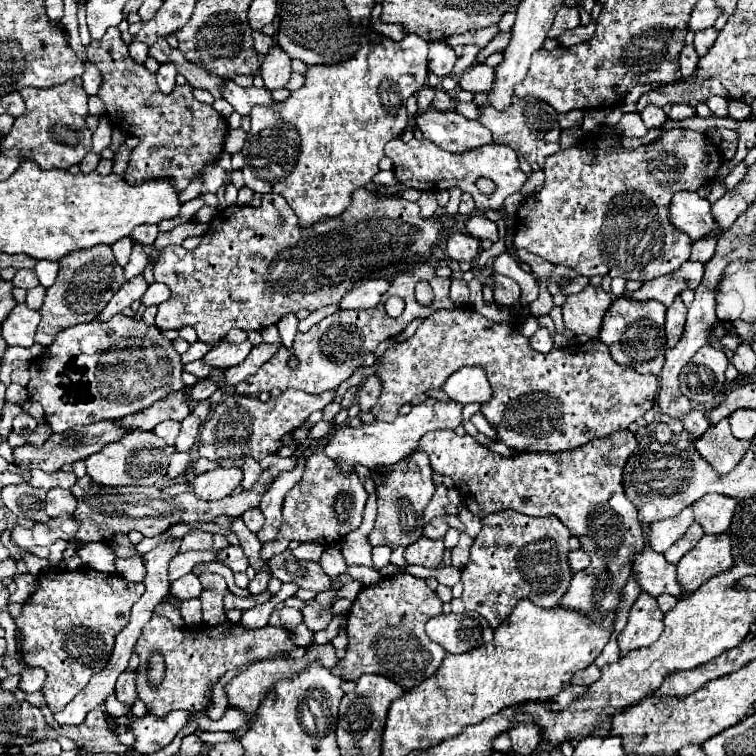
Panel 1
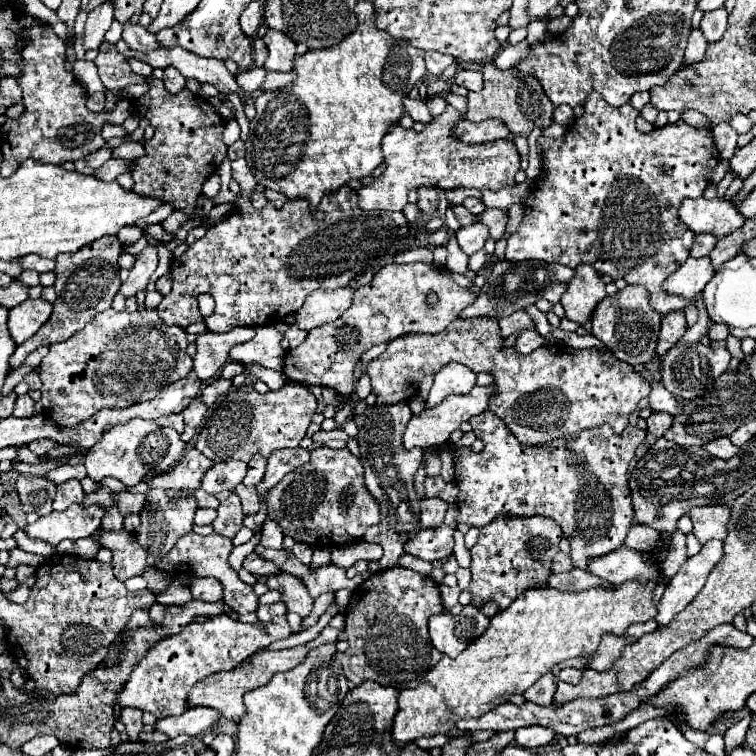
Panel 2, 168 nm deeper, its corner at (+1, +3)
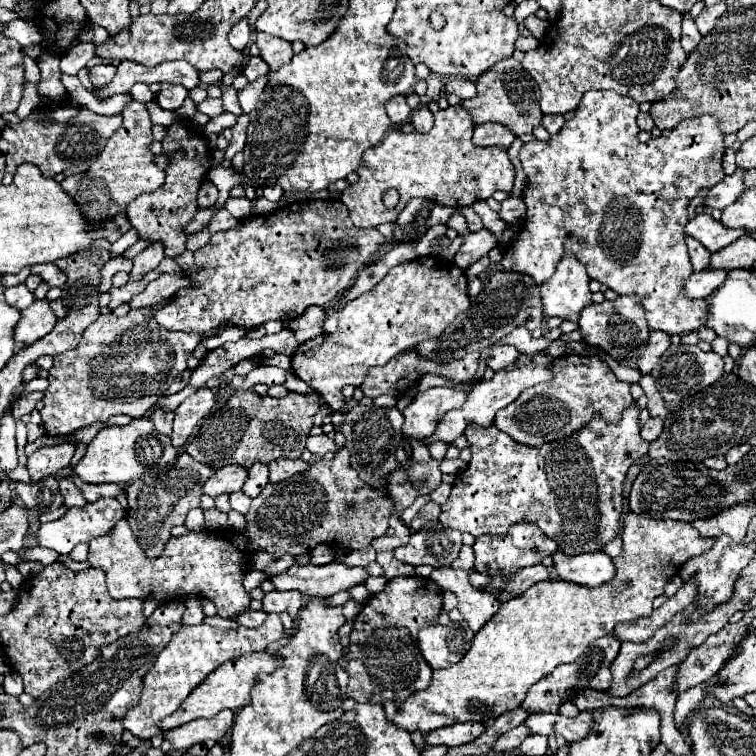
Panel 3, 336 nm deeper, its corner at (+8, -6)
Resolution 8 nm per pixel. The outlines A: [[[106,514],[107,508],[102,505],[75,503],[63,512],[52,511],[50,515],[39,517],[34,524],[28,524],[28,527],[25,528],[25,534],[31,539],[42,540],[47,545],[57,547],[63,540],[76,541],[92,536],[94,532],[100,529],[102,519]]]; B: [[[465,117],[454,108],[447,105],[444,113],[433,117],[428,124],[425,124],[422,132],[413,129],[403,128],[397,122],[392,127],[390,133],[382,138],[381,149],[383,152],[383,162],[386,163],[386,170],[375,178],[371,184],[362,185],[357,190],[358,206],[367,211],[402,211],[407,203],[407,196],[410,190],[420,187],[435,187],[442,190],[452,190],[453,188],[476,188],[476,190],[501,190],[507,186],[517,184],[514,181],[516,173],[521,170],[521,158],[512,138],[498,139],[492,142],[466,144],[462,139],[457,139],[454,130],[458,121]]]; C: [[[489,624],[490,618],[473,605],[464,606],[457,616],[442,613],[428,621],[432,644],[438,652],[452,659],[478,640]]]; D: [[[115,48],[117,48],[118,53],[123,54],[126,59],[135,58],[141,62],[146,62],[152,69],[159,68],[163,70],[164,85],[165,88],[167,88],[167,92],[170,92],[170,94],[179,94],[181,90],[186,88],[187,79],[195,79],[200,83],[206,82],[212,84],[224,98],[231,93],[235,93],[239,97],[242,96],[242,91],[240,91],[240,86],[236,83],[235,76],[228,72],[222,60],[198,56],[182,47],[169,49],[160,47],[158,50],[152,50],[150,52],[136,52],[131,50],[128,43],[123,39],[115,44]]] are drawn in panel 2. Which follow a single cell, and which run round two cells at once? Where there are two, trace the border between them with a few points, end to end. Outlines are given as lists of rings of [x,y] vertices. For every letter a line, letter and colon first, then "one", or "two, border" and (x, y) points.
A: one
B: one
C: one
D: two, border (163, 70), (166, 67), (172, 66), (187, 78)

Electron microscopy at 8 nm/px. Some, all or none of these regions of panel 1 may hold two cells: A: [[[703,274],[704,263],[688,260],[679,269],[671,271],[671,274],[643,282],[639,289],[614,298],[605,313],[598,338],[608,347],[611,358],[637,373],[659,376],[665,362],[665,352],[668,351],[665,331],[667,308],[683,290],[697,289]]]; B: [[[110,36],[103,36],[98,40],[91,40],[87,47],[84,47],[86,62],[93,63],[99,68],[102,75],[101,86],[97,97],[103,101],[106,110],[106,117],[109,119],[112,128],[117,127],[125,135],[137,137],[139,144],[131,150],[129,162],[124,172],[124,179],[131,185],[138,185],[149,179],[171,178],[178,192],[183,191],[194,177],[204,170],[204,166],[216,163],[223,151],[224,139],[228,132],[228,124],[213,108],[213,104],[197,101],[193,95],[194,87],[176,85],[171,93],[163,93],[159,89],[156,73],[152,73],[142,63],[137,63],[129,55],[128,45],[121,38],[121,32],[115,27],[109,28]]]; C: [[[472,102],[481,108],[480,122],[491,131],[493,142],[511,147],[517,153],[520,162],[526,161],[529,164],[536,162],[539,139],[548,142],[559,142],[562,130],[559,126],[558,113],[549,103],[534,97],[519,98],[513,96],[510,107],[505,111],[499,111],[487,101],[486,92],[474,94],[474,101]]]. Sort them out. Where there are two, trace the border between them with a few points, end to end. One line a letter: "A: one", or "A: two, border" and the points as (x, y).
A: two, border (622, 296), (635, 301), (658, 300), (667, 307)
B: one
C: one

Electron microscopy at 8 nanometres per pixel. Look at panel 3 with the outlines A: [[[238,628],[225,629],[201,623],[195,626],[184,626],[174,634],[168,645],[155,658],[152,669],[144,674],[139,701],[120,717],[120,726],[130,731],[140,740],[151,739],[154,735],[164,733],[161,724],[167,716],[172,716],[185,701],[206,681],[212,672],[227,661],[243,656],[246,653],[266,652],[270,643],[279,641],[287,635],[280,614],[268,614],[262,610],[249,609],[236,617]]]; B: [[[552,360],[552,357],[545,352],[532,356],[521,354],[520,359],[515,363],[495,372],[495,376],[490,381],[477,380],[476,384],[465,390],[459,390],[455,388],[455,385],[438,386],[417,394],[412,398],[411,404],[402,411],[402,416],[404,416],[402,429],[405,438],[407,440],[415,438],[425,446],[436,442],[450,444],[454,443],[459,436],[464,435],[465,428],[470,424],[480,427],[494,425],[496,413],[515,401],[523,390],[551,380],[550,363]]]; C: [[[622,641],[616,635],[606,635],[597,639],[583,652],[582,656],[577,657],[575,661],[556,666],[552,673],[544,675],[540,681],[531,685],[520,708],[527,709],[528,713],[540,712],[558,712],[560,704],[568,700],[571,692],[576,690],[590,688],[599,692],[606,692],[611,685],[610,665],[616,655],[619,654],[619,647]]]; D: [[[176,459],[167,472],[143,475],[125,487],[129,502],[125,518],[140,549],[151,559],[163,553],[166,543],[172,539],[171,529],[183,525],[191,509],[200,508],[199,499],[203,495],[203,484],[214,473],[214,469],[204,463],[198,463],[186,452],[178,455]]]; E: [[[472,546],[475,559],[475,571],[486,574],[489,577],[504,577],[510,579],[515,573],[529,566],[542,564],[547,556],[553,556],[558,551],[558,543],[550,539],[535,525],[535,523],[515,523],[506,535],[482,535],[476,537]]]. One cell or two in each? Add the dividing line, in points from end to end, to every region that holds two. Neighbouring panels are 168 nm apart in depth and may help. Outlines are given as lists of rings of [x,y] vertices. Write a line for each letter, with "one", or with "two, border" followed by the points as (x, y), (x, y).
A: two, border (268, 614), (266, 619), (256, 627), (239, 626)
B: two, border (470, 387), (462, 404), (450, 408), (439, 419), (432, 432), (422, 441)
C: one
D: one
E: one

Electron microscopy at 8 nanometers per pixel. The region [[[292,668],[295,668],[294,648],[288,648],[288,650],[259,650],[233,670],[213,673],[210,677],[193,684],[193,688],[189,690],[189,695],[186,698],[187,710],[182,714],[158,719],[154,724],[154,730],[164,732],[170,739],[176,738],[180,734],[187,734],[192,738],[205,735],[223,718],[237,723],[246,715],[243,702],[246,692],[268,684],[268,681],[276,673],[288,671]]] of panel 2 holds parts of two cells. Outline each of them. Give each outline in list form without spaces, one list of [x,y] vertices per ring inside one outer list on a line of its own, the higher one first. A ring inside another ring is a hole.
[[[288,648],[288,650],[259,650],[233,670],[213,673],[210,677],[193,684],[193,688],[189,690],[189,695],[186,698],[187,707],[204,706],[213,708],[215,711],[221,712],[224,719],[237,723],[246,715],[246,708],[243,702],[246,692],[268,684],[268,681],[276,673],[288,671],[292,668],[295,668],[294,648]]]
[[[187,707],[182,714],[158,719],[154,724],[154,730],[164,732],[170,739],[176,738],[180,734],[187,734],[191,738],[199,737],[211,731],[214,725],[223,718],[222,713],[213,708]]]

